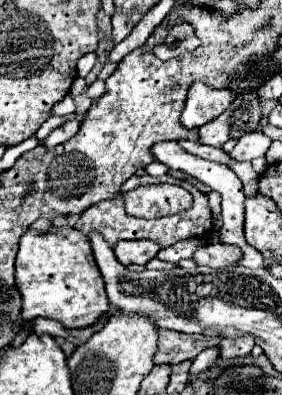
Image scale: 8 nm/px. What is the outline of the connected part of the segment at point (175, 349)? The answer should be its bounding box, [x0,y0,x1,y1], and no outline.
[154,330,220,364]

